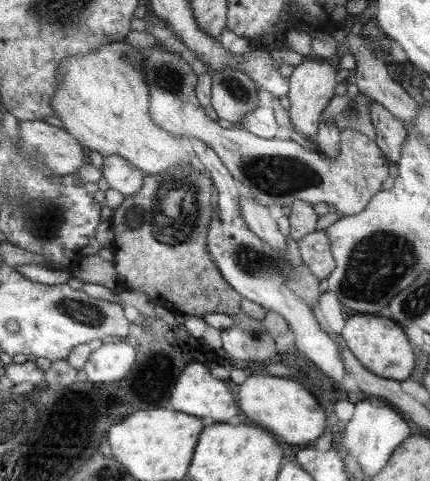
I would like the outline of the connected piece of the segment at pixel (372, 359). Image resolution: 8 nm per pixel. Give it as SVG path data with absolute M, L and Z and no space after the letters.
M358 313L345 320L341 337L359 362L364 362L364 366L368 366L368 370L372 370L372 374L380 374L380 378L400 382L407 379L414 368L413 348L410 348L404 332L394 324L391 318L384 320L384 317L362 316L362 313Z

